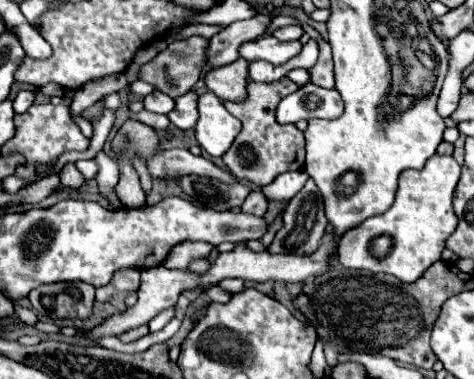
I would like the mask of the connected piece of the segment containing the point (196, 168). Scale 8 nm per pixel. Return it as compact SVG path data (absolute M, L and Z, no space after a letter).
M159 150L147 160L147 170L151 178L167 180L167 178L181 178L189 174L197 176L209 176L219 178L223 182L235 182L233 176L229 176L225 170L217 168L213 162L205 160L203 156L193 156L189 150Z

